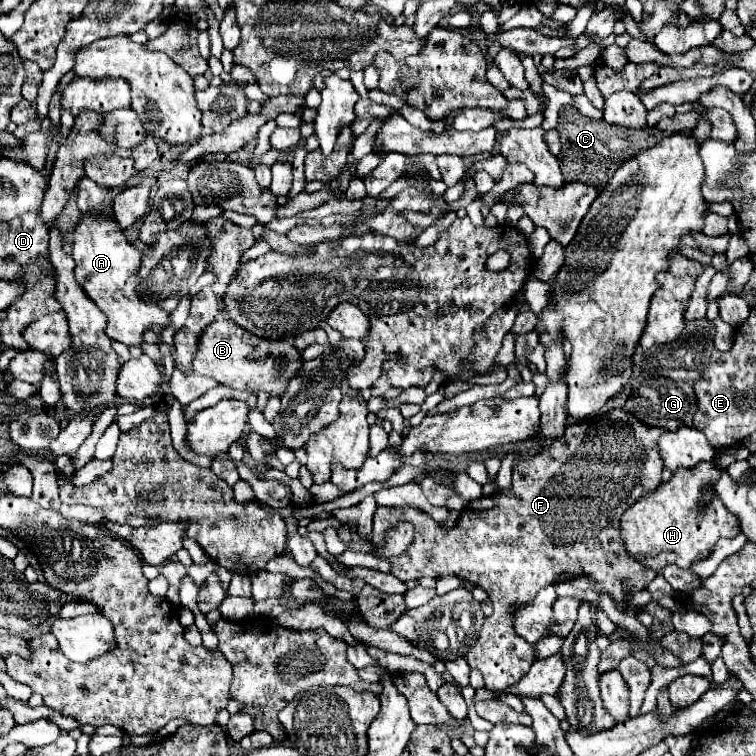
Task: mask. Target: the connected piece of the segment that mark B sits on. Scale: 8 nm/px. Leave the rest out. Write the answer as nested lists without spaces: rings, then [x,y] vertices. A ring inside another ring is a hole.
[[[218,315],[214,323],[210,323],[202,335],[198,337],[198,351],[192,361],[194,371],[214,377],[220,385],[228,385],[232,389],[242,389],[242,391],[266,391],[270,395],[282,395],[288,381],[294,377],[294,373],[300,369],[302,359],[294,345],[286,339],[282,341],[266,341],[264,337],[256,337],[254,333],[242,329],[240,325],[234,325],[226,315]],[[286,353],[286,371],[278,373],[274,369],[274,359]]]

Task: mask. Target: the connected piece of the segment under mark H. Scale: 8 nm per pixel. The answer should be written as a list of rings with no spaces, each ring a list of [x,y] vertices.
[[[702,461],[686,475],[672,475],[668,483],[658,485],[652,495],[640,497],[624,515],[622,515],[622,539],[630,555],[638,557],[638,561],[654,571],[662,571],[668,563],[676,563],[682,569],[688,569],[694,561],[706,559],[716,541],[722,537],[734,539],[740,533],[738,515],[730,513],[720,497],[712,489],[712,499],[700,507],[700,499],[704,495],[704,487],[712,485],[720,479],[724,471],[714,463]]]

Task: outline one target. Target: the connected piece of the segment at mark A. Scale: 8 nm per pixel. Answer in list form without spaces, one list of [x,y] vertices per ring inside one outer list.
[[[92,209],[80,215],[74,227],[72,239],[72,259],[76,261],[76,281],[86,291],[86,295],[108,315],[106,335],[110,339],[122,341],[124,345],[140,347],[142,333],[152,329],[152,323],[166,327],[170,317],[158,305],[150,307],[140,299],[140,279],[136,277],[140,265],[140,251],[134,249],[122,229],[118,227],[112,211],[108,209]]]

